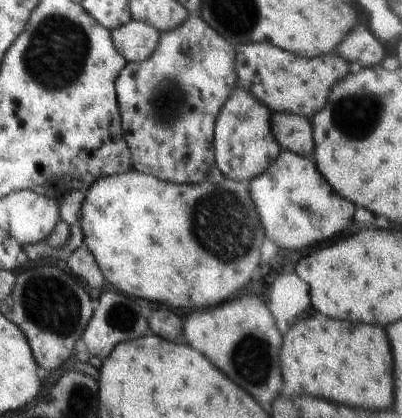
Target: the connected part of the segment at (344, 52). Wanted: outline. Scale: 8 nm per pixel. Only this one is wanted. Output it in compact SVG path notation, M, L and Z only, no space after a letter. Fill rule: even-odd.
M356 24L348 32L344 41L336 47L336 55L342 55L348 63L360 63L372 67L382 61L382 42L364 25Z

